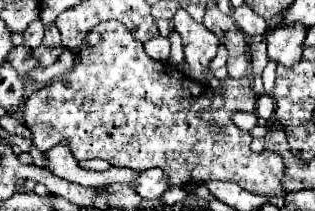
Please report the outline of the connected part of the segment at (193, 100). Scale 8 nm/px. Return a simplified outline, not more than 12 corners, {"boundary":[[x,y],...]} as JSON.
{"boundary":[[97,24],[23,118],[39,150],[287,194],[221,90]]}

